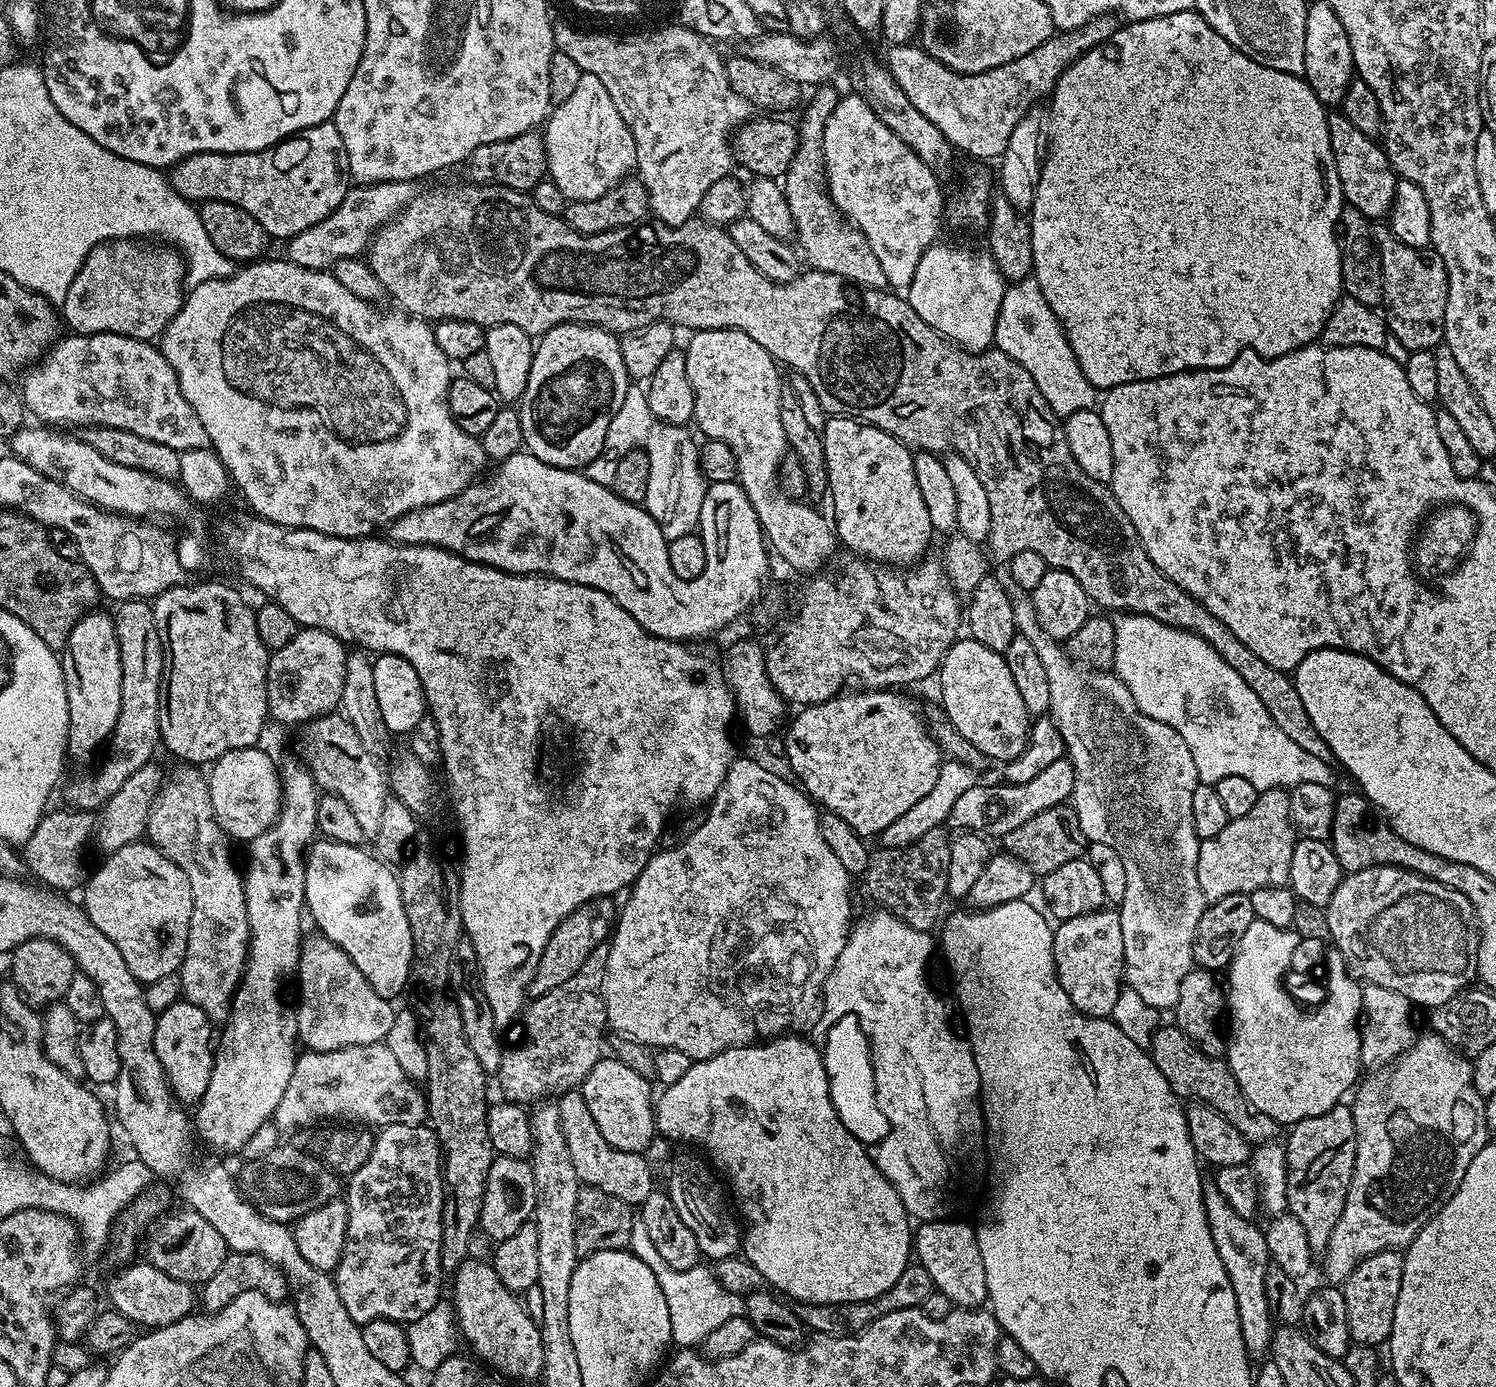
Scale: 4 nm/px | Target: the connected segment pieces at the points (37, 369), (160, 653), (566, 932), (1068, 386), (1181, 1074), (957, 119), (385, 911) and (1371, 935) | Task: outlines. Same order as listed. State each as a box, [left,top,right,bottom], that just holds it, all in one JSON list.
[[20,334,209,450],[64,599,166,810],[528,896,618,997],[994,275,1098,418],[1150,1023,1282,1146],[886,15,1118,160],[304,838,412,1001],[1326,866,1480,1010]]

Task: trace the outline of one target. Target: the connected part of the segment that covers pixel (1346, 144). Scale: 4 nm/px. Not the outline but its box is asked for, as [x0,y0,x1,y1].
[1328,114,1398,222]

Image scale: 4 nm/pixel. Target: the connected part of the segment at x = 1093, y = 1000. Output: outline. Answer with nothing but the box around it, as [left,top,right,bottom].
[1052,910,1124,1017]

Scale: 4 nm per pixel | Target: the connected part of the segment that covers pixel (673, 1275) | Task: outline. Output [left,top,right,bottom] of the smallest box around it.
[628,1212,745,1348]

